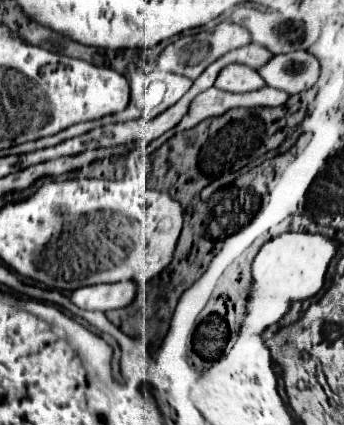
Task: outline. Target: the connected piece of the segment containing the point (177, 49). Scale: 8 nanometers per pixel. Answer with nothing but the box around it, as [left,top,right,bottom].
[157,22,251,80]

